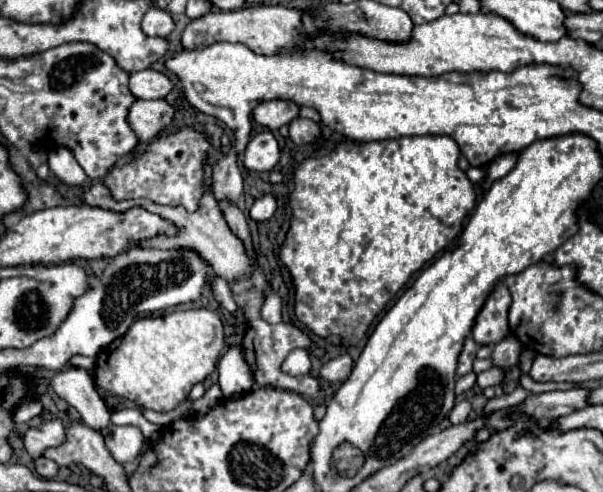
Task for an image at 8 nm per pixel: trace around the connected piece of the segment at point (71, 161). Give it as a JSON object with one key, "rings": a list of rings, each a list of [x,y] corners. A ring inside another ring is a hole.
{"rings":[[[67,148],[51,150],[47,164],[49,164],[49,170],[55,174],[55,178],[59,178],[67,186],[83,186],[87,182],[85,172],[81,170],[71,150]]]}

